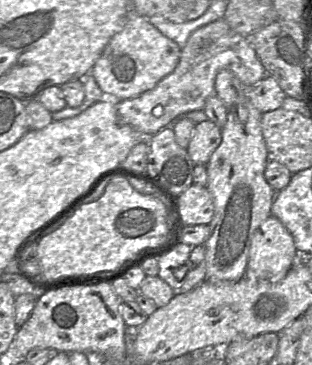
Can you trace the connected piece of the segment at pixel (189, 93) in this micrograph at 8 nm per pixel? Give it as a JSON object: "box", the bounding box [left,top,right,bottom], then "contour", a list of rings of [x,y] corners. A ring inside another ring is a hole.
{"box":[117,18,268,137],"contour":[[[224,18],[195,30],[189,37],[186,45],[181,49],[180,60],[174,71],[161,79],[154,88],[137,97],[117,102],[119,120],[148,137],[153,136],[165,127],[172,127],[173,129],[173,124],[171,123],[181,114],[204,109],[207,99],[216,94],[215,79],[221,69],[232,71],[246,86],[255,85],[268,75],[247,38],[233,31]]]}

